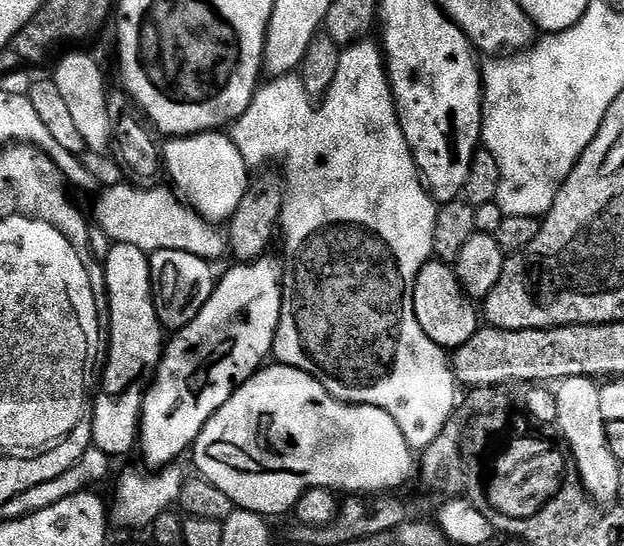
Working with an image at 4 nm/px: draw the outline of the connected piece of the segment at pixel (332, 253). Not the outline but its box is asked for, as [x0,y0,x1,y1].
[231,38,459,450]

